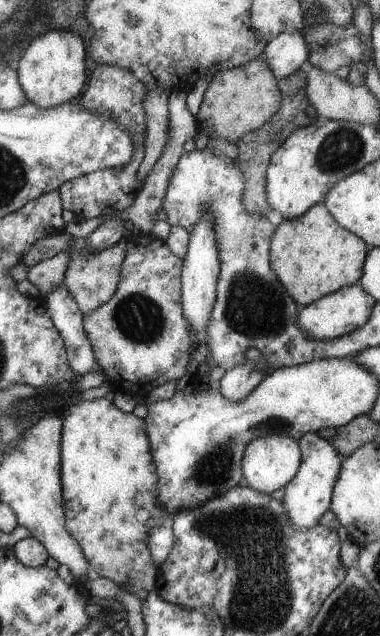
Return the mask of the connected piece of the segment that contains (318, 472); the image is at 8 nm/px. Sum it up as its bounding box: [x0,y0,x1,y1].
[283,431,343,530]

